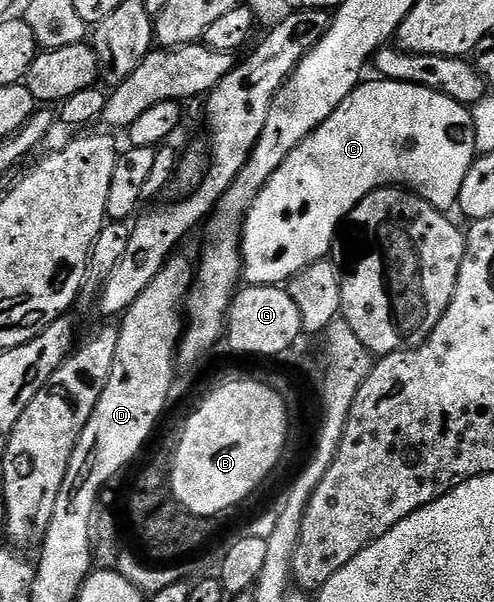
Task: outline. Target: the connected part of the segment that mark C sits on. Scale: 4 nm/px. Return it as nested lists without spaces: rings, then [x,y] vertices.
[[[375,77],[372,83],[367,82],[360,82],[359,86],[355,88],[355,91],[349,93],[349,97],[345,97],[345,101],[341,101],[339,108],[317,130],[309,133],[309,137],[305,137],[305,141],[301,141],[301,145],[297,145],[297,149],[293,149],[293,153],[289,153],[289,157],[285,157],[281,169],[277,169],[277,173],[273,173],[273,177],[269,177],[269,181],[260,189],[259,195],[253,201],[253,205],[246,211],[243,221],[241,250],[243,252],[242,278],[248,284],[256,287],[283,285],[292,279],[298,271],[303,271],[309,265],[318,263],[321,259],[328,258],[332,254],[330,252],[331,242],[333,244],[336,242],[337,232],[340,230],[341,224],[346,220],[347,214],[370,191],[375,191],[378,187],[402,185],[404,188],[414,191],[415,194],[419,195],[425,201],[432,203],[438,211],[444,213],[450,212],[452,210],[450,207],[454,208],[458,204],[461,185],[465,185],[465,173],[469,173],[469,169],[475,164],[477,158],[475,134],[473,133],[473,117],[471,116],[470,110],[464,104],[445,97],[440,91],[434,91],[421,85],[398,83],[392,79],[382,77]]]

